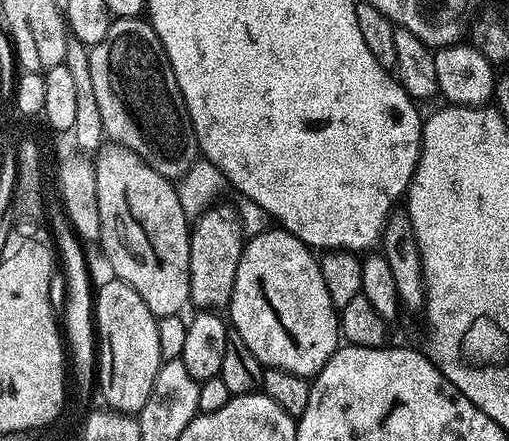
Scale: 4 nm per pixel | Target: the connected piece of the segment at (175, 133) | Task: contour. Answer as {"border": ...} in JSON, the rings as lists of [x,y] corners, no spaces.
{"border":[[[147,18],[113,19],[106,37],[90,48],[90,82],[94,85],[94,98],[98,100],[98,113],[102,113],[104,134],[111,142],[121,143],[126,149],[138,153],[146,165],[150,165],[162,177],[178,181],[198,159],[196,134],[188,116],[174,69],[168,60],[166,49],[154,33]]]}

